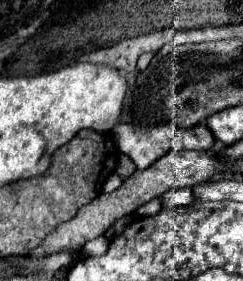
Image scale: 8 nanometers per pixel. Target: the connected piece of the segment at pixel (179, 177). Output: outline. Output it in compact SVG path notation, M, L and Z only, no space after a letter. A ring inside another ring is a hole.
M183 150L183 152L169 152L167 156L159 158L159 162L151 164L145 170L137 170L133 172L129 178L123 180L121 188L117 188L115 192L101 192L91 204L83 206L75 218L71 218L69 222L63 222L55 228L55 232L47 234L45 240L31 252L31 258L41 258L41 256L51 256L57 252L75 252L81 250L85 242L103 236L113 224L115 220L135 212L139 206L147 204L153 198L163 196L169 190L181 188L181 186L197 186L201 182L207 182L217 170L223 170L225 166L219 162L215 152L195 152L195 150Z

